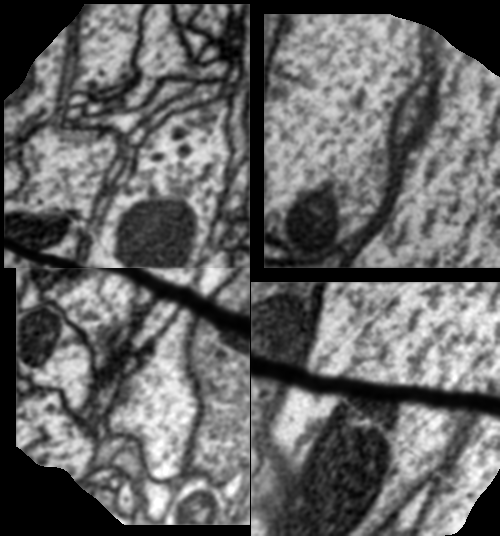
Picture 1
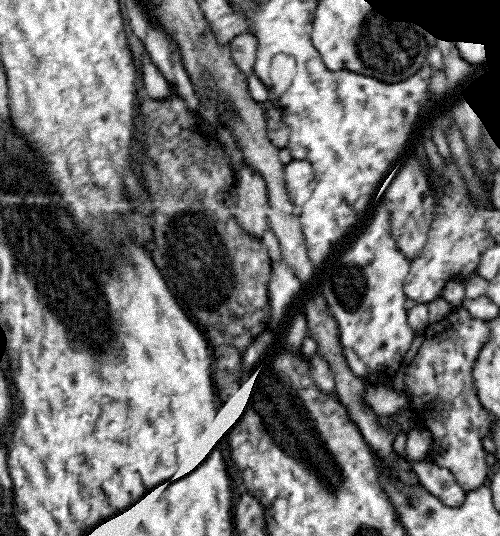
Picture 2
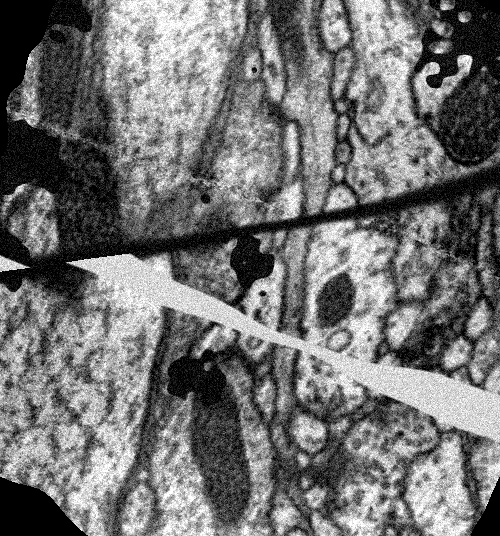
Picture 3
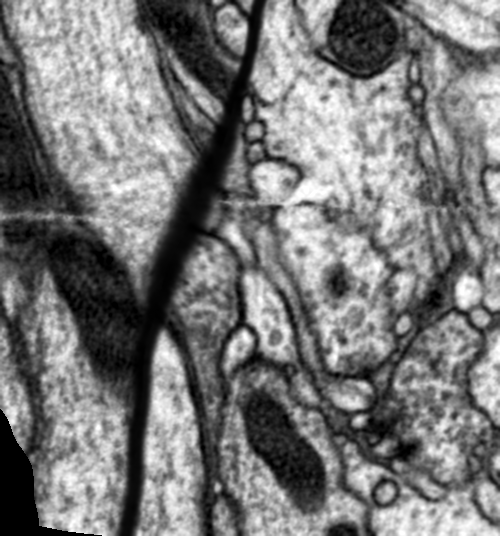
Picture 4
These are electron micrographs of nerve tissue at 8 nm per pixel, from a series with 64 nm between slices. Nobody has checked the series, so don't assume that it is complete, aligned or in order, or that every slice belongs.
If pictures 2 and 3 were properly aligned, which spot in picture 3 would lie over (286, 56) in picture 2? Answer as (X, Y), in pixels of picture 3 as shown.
(379, 87)

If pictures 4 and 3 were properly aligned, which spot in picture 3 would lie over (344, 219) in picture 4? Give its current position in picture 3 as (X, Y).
(368, 233)

